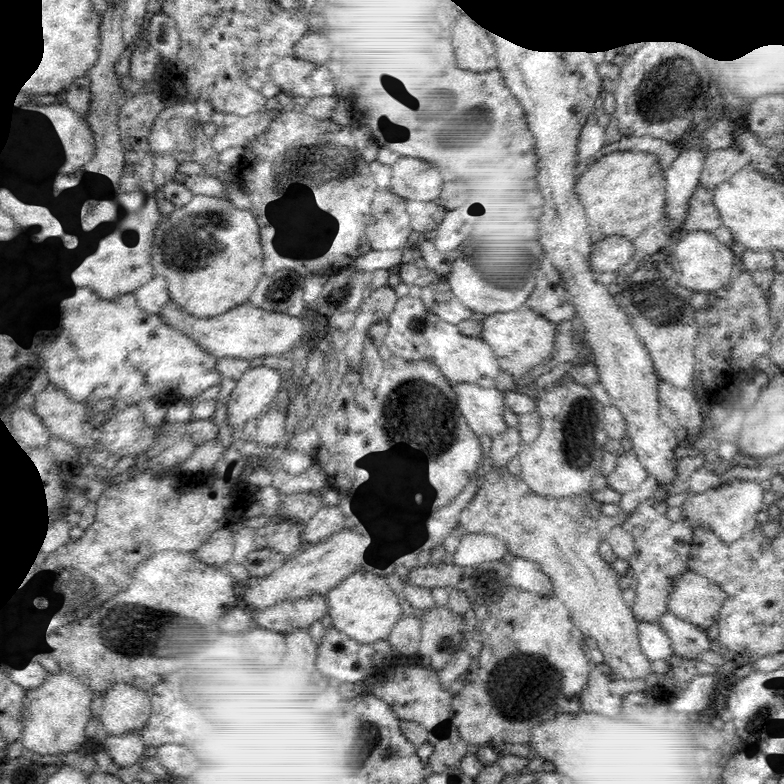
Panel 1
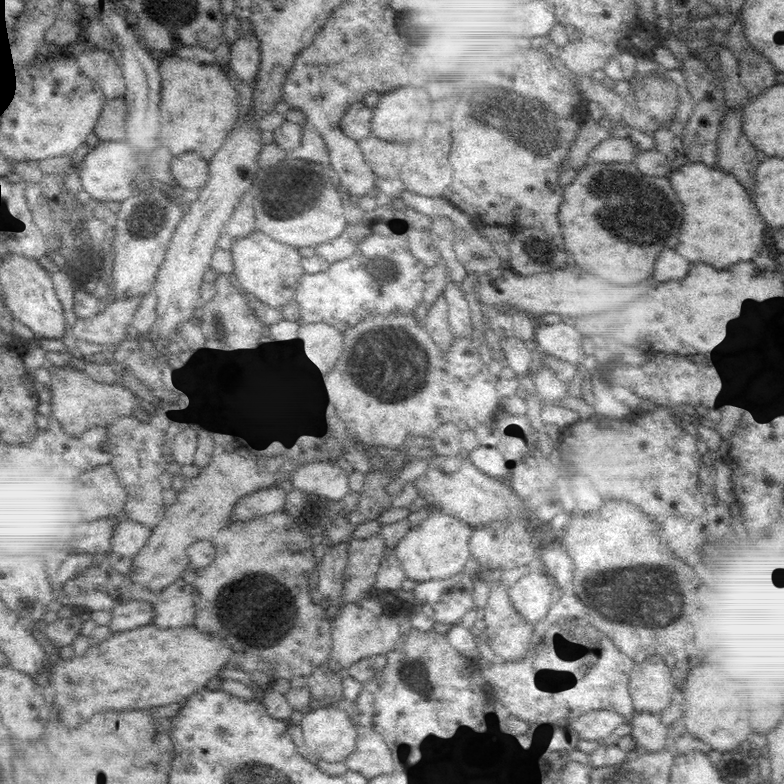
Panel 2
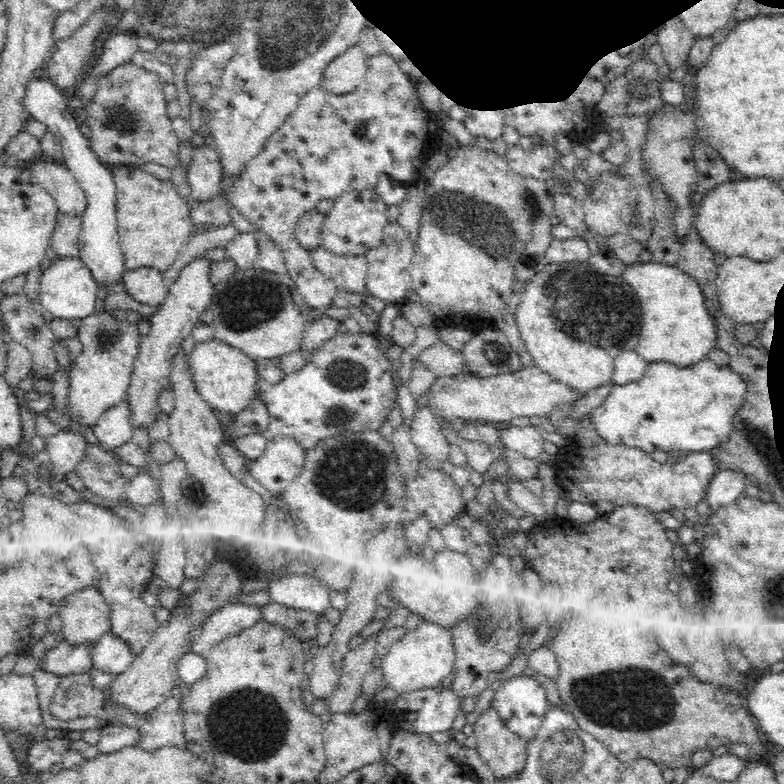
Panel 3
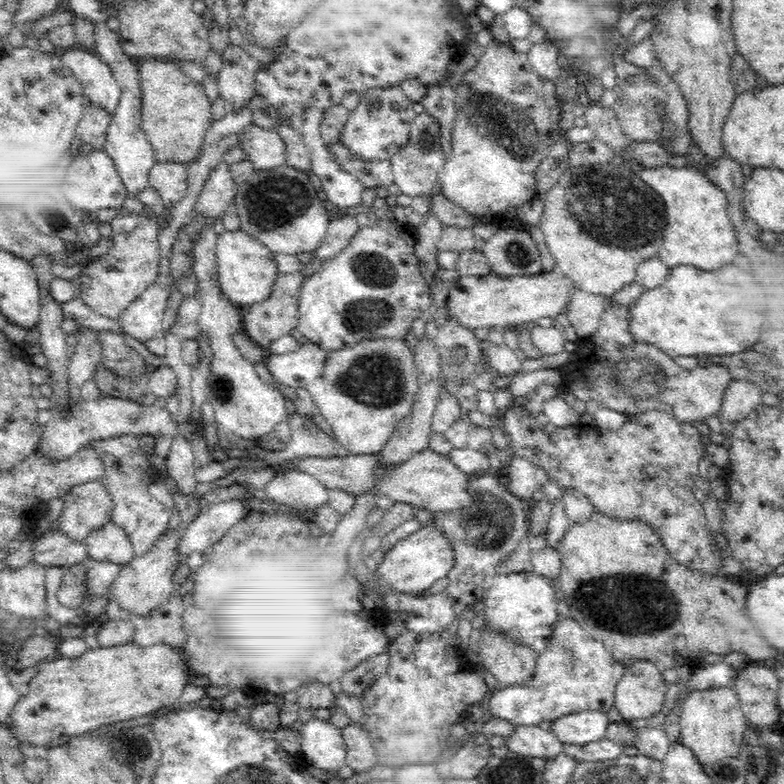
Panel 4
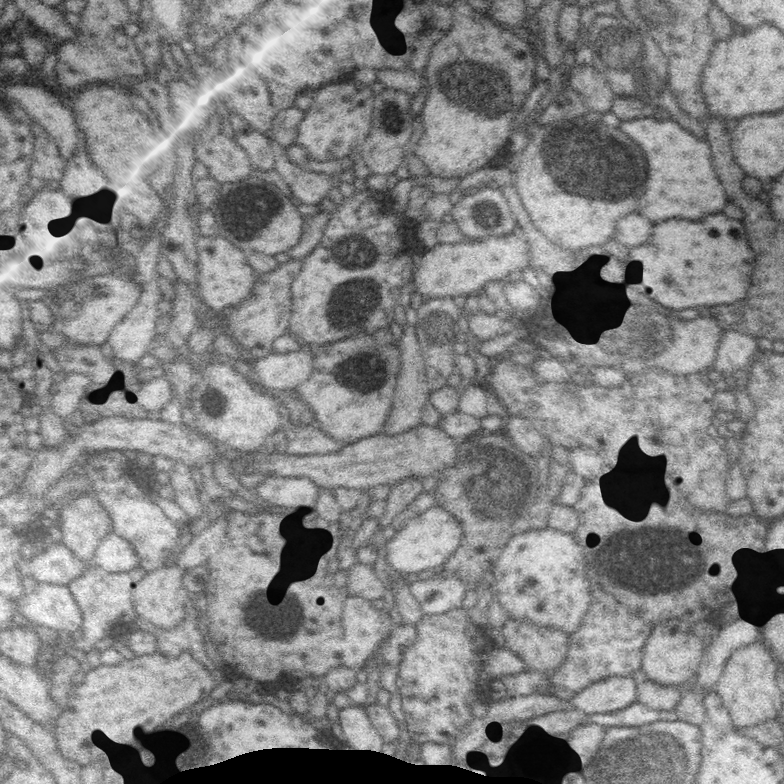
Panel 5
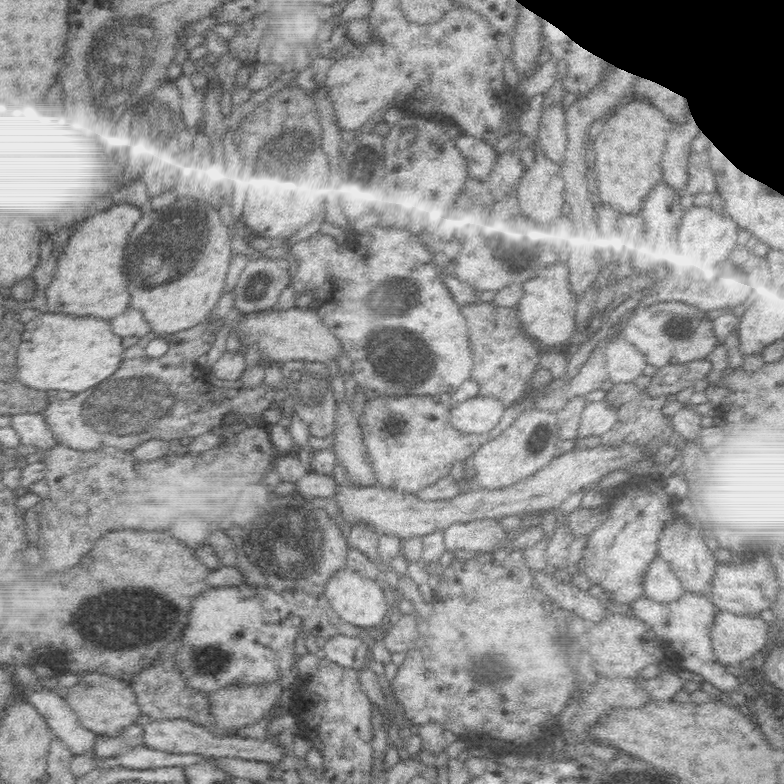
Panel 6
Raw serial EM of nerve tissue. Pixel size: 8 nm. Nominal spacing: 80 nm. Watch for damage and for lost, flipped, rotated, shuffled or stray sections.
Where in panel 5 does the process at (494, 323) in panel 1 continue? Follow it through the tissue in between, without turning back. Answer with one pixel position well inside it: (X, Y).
(227, 280)

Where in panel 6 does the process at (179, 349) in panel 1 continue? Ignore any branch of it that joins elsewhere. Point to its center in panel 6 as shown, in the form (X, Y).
(68, 355)

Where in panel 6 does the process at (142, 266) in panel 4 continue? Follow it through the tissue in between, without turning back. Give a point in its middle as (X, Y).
(670, 334)

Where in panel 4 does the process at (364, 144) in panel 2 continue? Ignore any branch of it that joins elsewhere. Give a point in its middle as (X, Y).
(379, 174)

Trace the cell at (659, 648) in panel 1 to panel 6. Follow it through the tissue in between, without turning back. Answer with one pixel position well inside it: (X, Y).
(660, 585)

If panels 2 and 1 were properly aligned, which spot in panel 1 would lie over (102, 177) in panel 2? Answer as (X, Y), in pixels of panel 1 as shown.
(712, 269)

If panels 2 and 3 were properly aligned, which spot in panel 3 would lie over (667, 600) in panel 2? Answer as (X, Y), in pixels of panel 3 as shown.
(658, 700)

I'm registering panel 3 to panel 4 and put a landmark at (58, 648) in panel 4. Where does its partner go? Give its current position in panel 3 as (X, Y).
(55, 758)

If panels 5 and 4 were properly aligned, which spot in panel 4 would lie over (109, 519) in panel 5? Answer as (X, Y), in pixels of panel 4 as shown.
(106, 508)

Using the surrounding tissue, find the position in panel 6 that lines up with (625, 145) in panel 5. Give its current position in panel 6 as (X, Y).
(135, 234)

